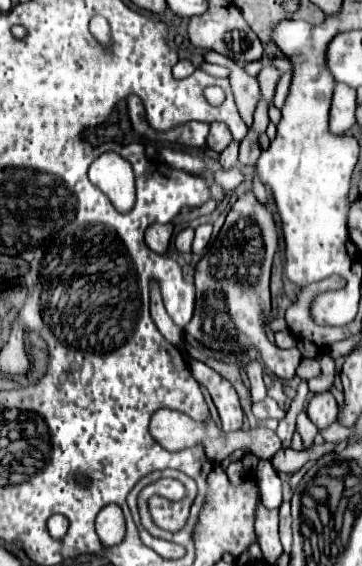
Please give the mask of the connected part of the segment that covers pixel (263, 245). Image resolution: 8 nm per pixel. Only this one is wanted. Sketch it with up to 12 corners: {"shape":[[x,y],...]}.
{"shape":[[249,191],[195,265],[185,331],[253,345],[289,381],[301,351],[263,331],[277,229]]}

